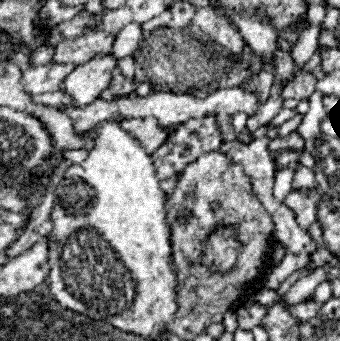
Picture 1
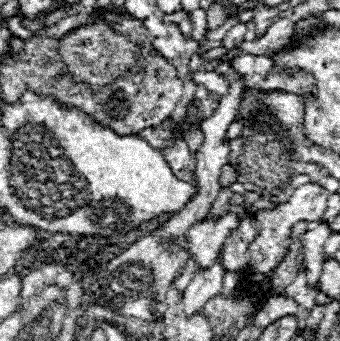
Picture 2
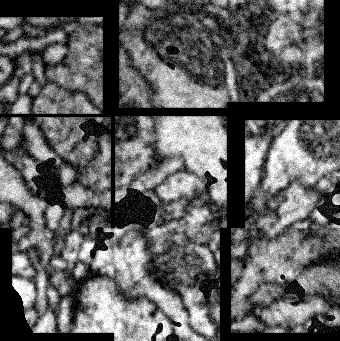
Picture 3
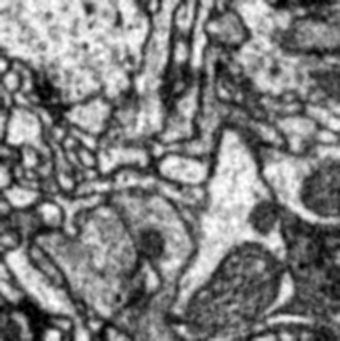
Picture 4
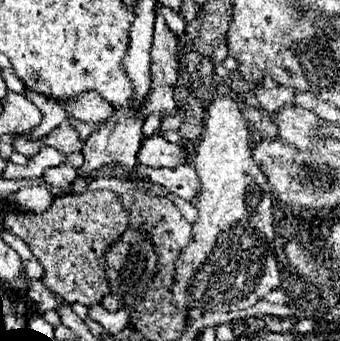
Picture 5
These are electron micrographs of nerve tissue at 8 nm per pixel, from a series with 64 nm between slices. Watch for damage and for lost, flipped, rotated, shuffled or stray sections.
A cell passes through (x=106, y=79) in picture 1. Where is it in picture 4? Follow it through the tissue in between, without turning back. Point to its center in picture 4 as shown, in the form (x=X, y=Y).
(x=299, y=129)

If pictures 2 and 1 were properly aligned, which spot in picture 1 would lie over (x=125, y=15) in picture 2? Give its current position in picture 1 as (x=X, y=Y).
(x=267, y=235)

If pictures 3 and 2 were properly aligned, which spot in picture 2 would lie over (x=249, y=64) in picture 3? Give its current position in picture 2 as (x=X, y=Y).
(x=74, y=252)

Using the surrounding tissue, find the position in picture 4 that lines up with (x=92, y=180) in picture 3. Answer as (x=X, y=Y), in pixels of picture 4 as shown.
(x=108, y=196)

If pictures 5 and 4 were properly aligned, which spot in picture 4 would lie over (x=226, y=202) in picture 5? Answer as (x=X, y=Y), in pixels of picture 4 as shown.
(x=238, y=222)

